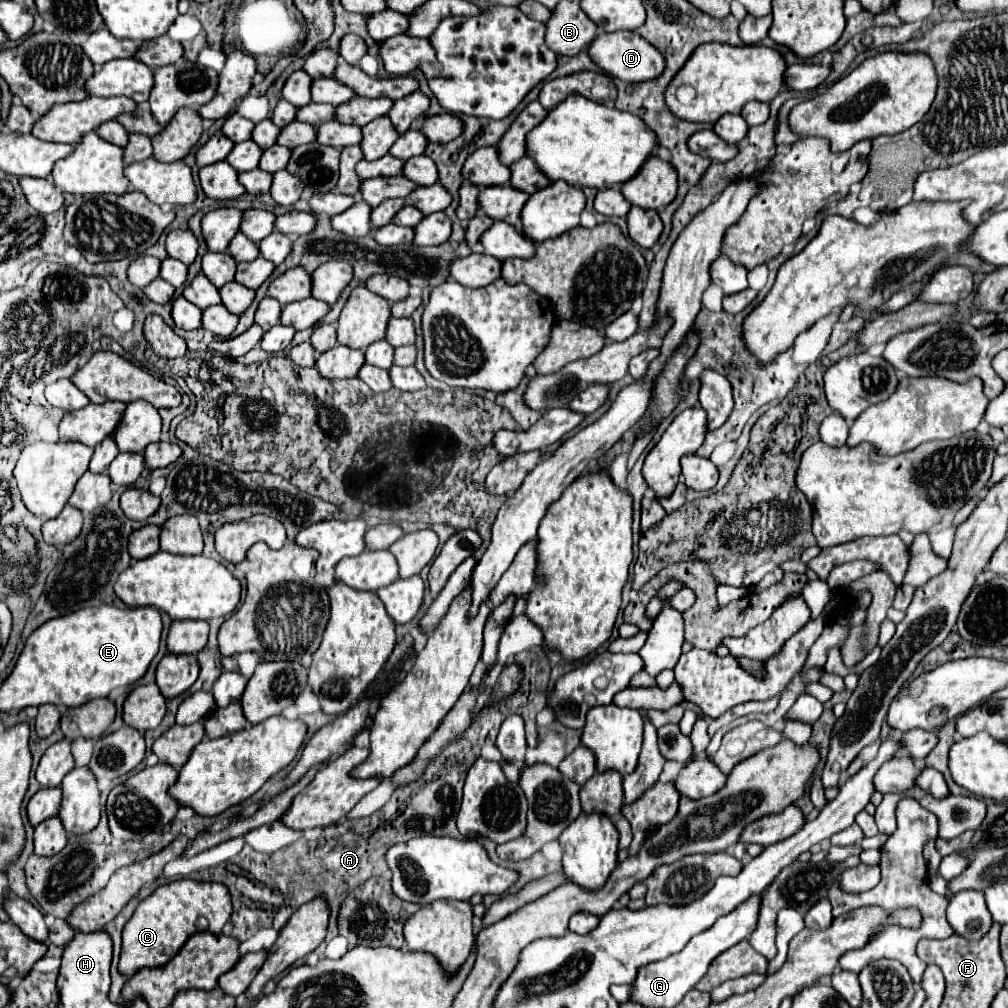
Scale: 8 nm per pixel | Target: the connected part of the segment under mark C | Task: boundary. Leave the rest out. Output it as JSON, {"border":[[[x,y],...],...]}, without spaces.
{"border":[[[177,879],[157,887],[145,897],[133,917],[123,929],[123,949],[119,959],[119,973],[131,977],[143,967],[161,967],[171,961],[183,943],[197,931],[195,923],[199,917],[209,919],[207,931],[221,933],[223,925],[231,919],[231,895],[221,883],[201,883],[193,879]]]}

